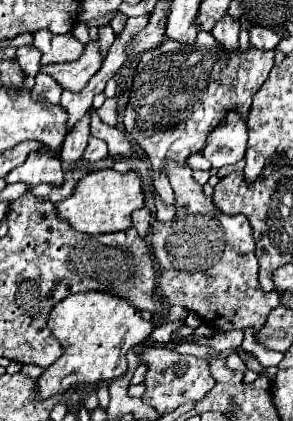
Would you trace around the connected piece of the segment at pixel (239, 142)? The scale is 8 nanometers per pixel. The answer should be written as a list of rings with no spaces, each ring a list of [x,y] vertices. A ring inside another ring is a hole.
[[[230,111],[226,119],[208,135],[202,155],[212,163],[212,169],[238,163],[246,153],[246,117],[240,111]]]

